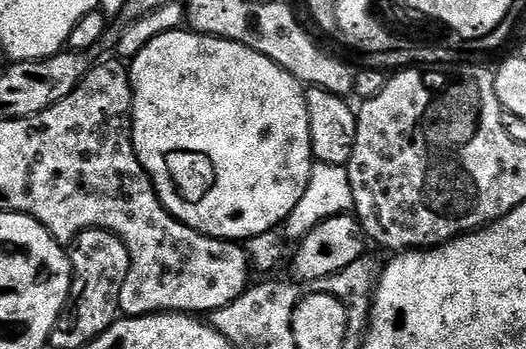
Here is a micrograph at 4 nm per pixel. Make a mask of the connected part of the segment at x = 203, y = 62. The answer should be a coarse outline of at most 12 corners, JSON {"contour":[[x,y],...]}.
{"contour":[[183,29],[129,62],[134,150],[209,237],[277,230],[316,162],[287,69]]}

